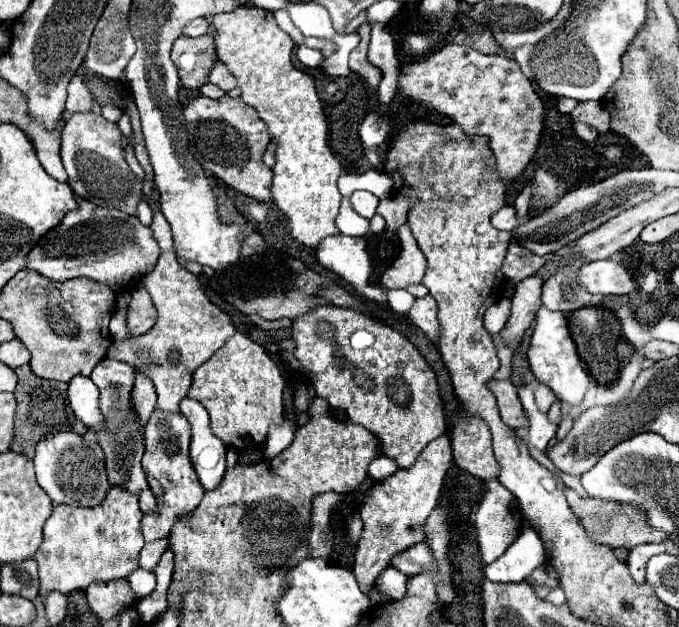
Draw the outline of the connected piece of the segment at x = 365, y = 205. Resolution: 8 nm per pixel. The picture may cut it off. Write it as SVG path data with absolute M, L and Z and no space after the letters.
M354 191L352 193L352 207L358 215L366 217L366 219L372 219L372 215L376 213L376 207L378 207L380 199L376 195L372 195L370 191Z

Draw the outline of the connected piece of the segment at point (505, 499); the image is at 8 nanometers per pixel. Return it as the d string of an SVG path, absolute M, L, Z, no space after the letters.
M490 479L484 483L484 495L480 497L478 511L474 513L474 529L484 563L494 563L520 535L522 529L520 507L516 503L516 497L498 479Z

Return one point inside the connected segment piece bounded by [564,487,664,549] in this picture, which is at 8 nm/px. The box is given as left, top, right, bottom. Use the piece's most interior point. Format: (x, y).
(606, 523)

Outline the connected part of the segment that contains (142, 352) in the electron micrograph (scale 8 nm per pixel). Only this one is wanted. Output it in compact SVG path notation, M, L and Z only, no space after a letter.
M156 211L154 221L150 225L154 239L158 241L162 253L158 259L156 269L150 275L144 275L142 283L146 285L156 309L158 309L158 321L152 327L152 331L140 335L138 339L120 341L108 349L110 359L128 359L134 367L138 367L140 373L148 375L154 381L156 393L158 393L158 409L166 413L178 413L180 401L188 395L192 373L210 357L214 355L226 341L236 333L236 327L228 313L218 309L206 293L202 291L200 281L196 275L186 271L174 251L174 239L170 231L170 223L166 217Z

